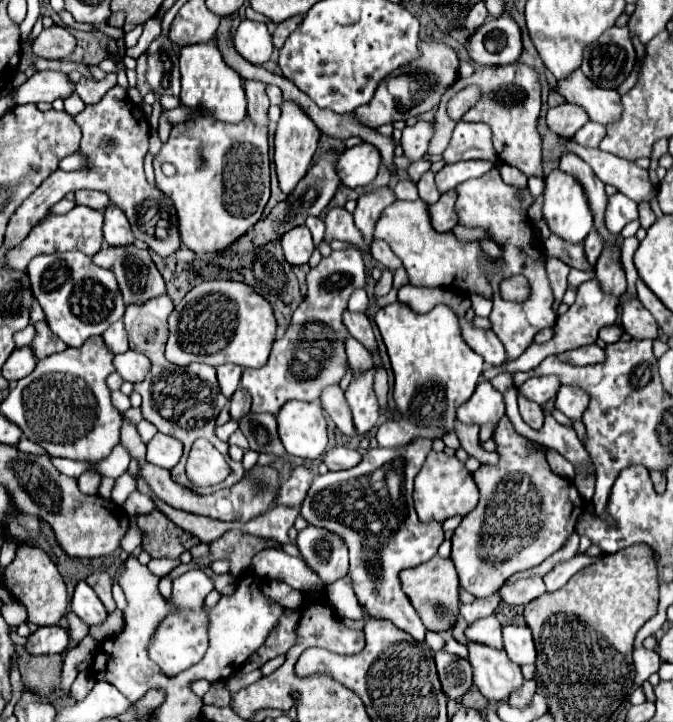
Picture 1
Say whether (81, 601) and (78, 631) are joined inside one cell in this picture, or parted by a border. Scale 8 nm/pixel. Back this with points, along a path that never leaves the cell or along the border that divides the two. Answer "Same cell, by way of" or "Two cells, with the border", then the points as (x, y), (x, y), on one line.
Two cells, with the border (69, 611), (74, 612), (74, 614), (78, 616), (78, 618), (82, 620), (83, 623), (87, 624), (87, 627), (89, 627), (89, 629)

